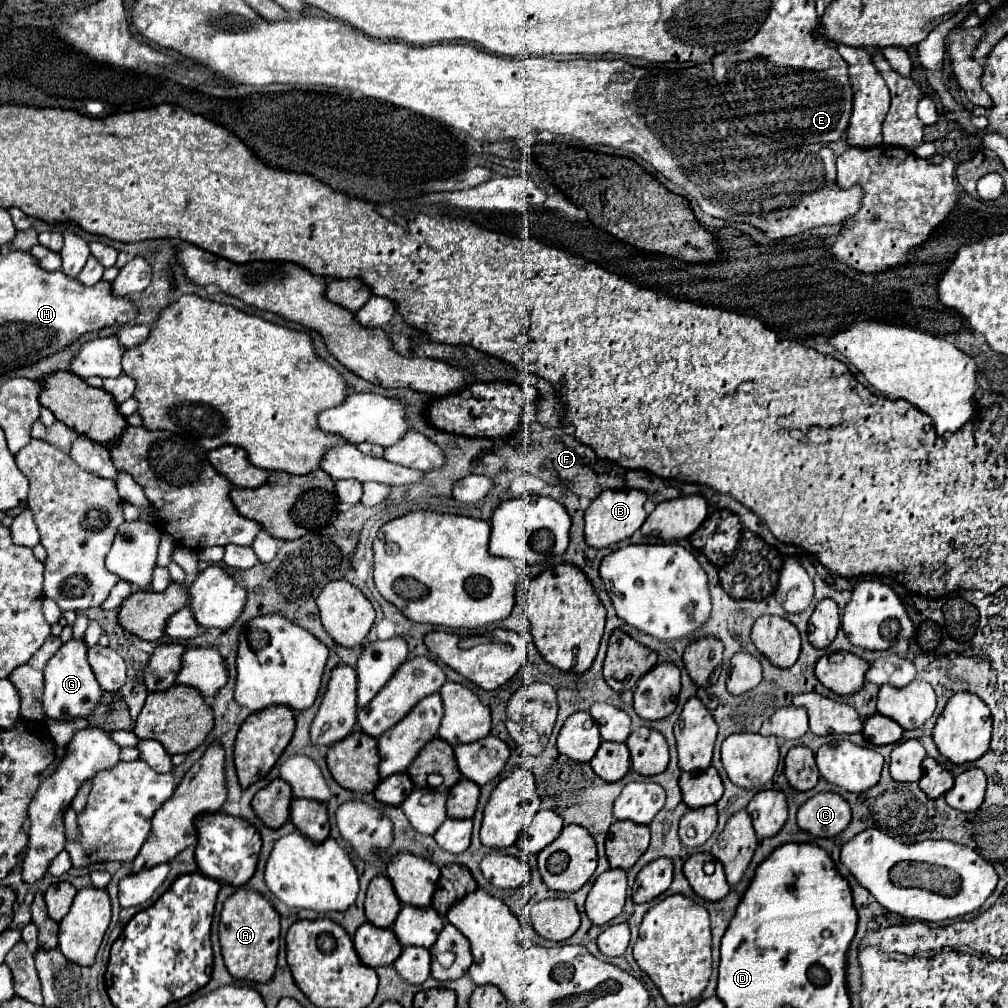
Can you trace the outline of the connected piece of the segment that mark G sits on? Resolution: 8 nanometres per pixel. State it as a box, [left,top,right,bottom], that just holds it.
[44,639,102,717]

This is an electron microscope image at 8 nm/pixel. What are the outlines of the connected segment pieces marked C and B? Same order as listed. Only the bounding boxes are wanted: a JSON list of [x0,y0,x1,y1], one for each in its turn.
[[798,793,850,837],[584,489,646,549]]

